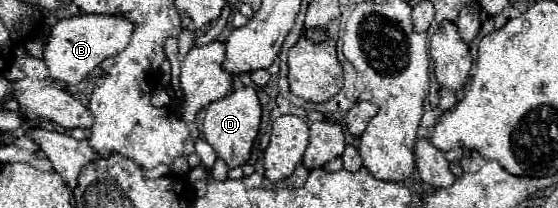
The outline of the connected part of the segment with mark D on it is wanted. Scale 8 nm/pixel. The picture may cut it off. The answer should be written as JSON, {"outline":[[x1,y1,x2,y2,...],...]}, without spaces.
{"outline":[[238,88,206,108,202,120,202,136,208,140,208,144,214,148,220,160,224,160,230,168,240,168,250,160,260,122,262,110,254,88]]}

